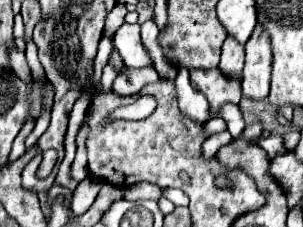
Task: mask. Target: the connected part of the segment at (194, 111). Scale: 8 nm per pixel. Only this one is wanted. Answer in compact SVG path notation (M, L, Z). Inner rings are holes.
M178 68L178 74L176 78L172 80L176 92L178 92L178 106L180 106L180 112L184 116L188 116L190 120L196 120L196 122L206 122L210 120L210 112L208 112L208 100L192 88L190 84L190 73L188 68Z

